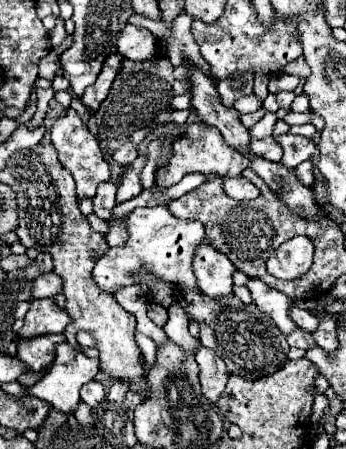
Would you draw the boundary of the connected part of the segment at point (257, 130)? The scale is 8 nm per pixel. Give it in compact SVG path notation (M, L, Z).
M267 112L253 128L249 128L249 134L257 140L263 140L263 138L269 138L271 132L273 132L273 126L277 122L277 116L273 112Z

